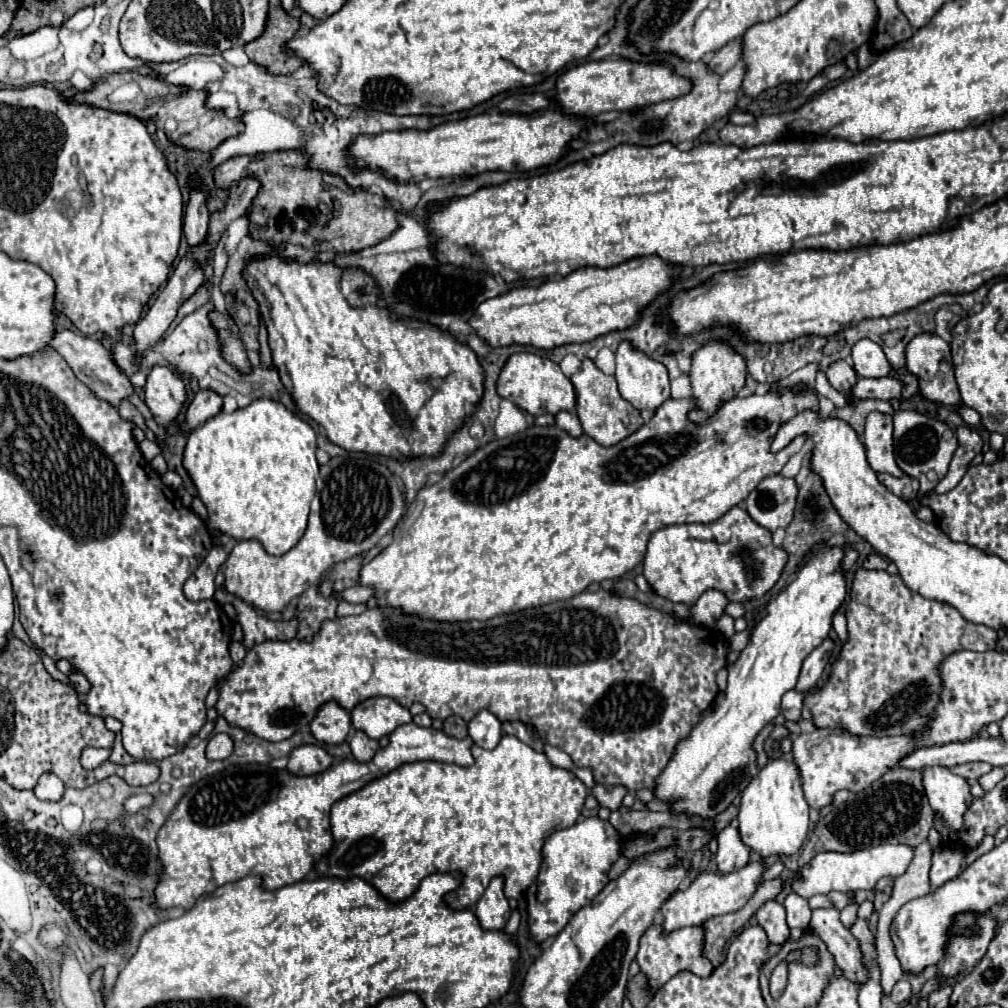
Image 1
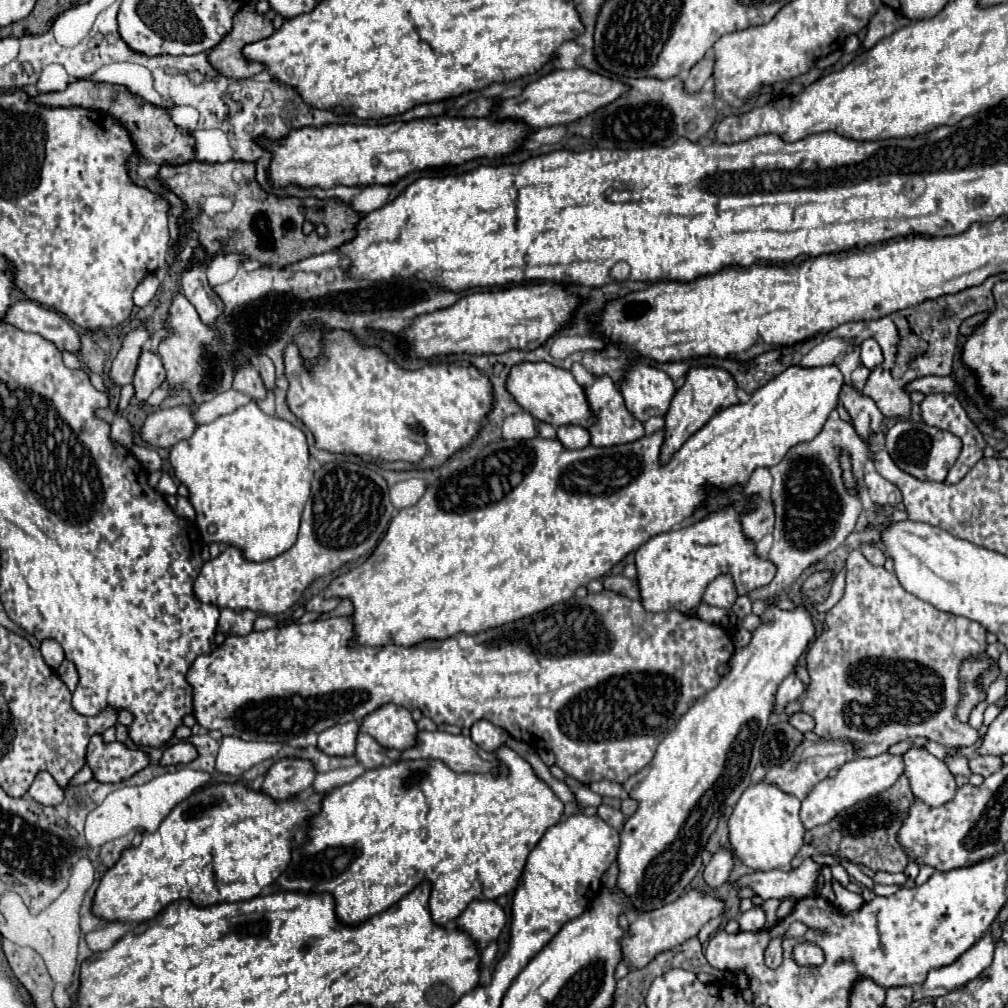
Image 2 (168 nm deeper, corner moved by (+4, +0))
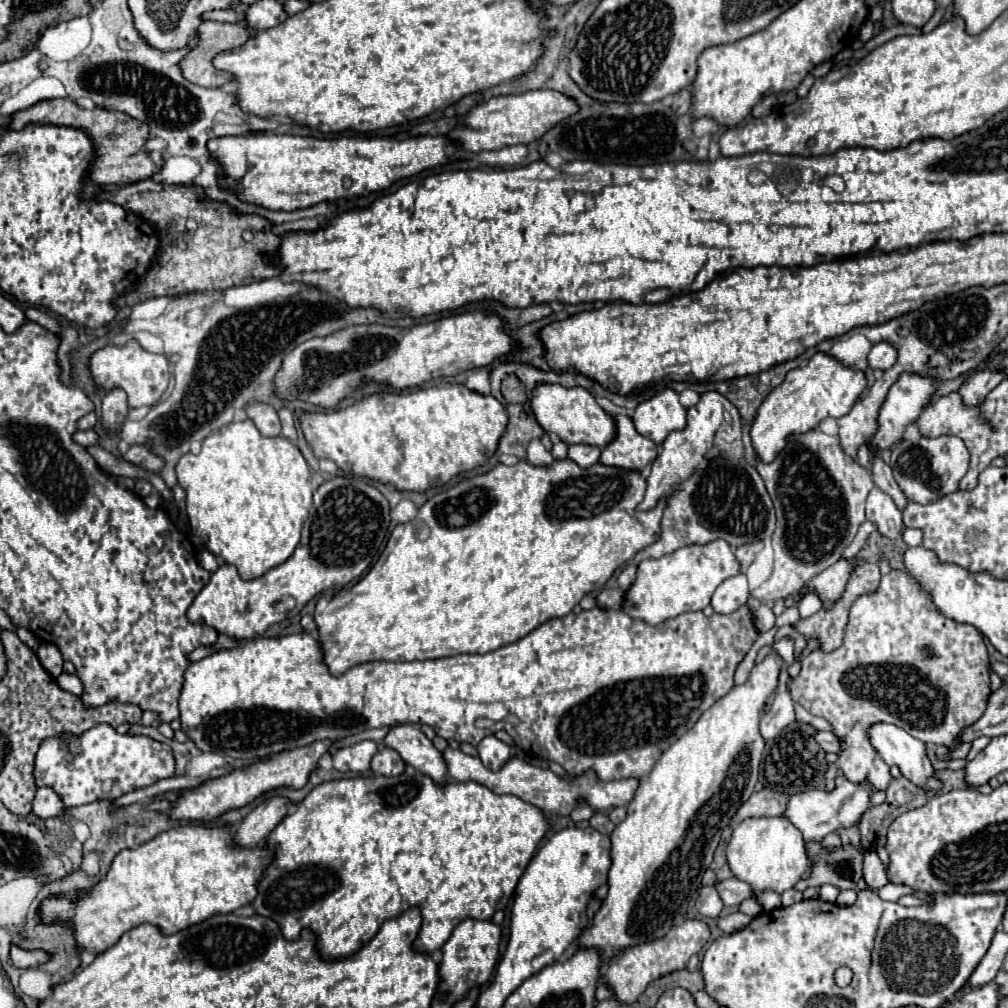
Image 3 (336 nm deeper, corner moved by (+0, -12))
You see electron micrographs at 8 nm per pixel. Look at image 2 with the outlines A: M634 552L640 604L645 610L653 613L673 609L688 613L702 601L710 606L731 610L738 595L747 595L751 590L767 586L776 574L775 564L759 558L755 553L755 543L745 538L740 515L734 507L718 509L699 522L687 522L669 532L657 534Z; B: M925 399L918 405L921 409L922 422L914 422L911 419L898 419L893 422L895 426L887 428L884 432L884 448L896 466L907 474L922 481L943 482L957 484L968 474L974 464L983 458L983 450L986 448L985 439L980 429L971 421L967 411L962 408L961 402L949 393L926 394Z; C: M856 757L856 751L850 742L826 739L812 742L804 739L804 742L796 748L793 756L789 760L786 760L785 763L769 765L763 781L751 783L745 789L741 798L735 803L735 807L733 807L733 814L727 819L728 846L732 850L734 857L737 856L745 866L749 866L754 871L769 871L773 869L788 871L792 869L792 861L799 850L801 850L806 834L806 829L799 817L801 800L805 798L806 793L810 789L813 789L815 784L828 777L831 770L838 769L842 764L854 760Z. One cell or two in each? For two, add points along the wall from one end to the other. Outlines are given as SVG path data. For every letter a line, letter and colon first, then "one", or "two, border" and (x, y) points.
A: two, border (738, 594), (730, 575), (728, 573), (721, 573), (706, 586), (702, 594), (702, 600)
B: two, border (922, 422), (951, 431), (961, 441), (961, 452), (948, 469), (945, 480)
C: two, border (762, 782), (771, 783), (800, 800)

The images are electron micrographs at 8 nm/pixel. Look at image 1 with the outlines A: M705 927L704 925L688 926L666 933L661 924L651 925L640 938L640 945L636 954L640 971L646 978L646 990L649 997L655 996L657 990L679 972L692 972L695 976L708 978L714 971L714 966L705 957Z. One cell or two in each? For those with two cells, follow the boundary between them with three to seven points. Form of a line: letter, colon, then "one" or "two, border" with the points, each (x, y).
A: one

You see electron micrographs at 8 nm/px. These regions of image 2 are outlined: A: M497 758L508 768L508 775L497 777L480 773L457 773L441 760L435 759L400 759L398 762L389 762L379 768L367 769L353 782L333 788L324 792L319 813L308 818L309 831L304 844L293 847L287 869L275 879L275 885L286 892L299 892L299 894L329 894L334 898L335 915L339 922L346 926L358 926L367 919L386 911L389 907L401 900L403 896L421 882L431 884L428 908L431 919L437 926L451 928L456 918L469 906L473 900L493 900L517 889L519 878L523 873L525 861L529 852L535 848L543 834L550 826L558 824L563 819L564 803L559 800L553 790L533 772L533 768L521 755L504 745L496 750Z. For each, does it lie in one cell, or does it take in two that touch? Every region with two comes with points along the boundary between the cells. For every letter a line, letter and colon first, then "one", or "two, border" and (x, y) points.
A: one

